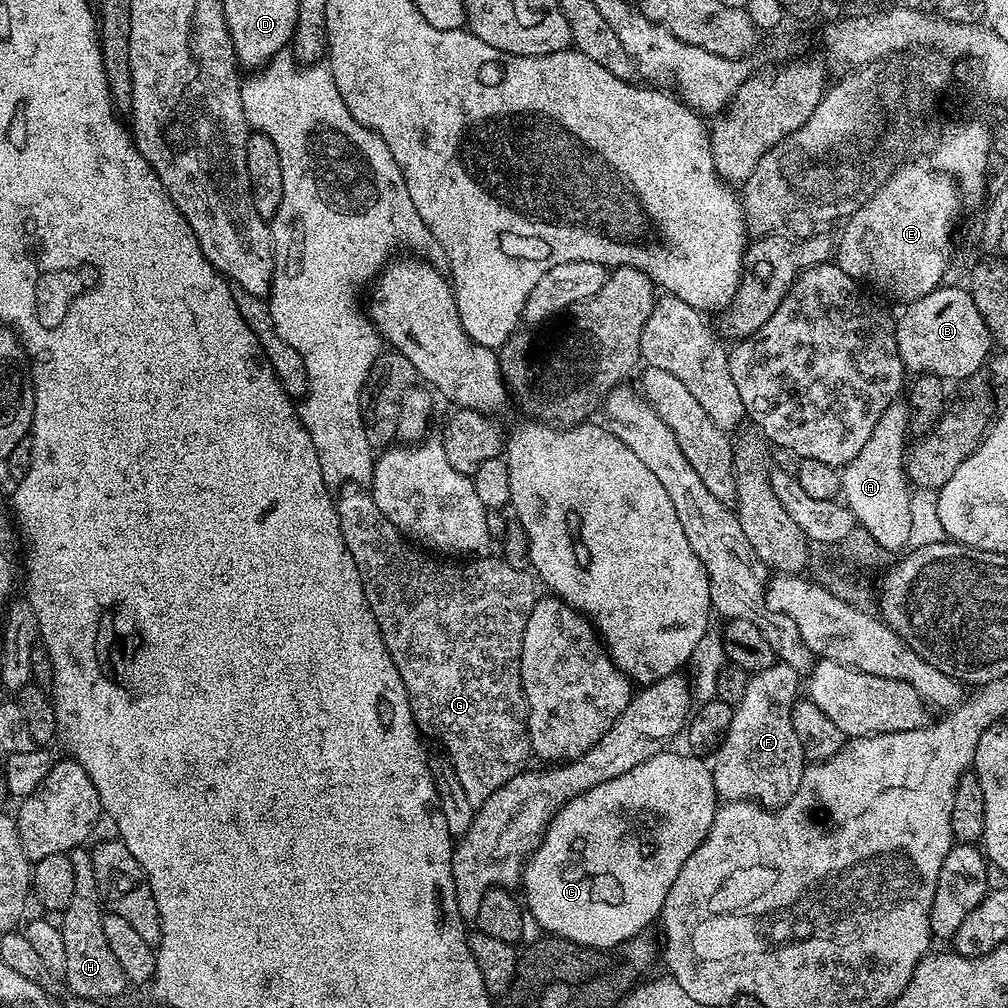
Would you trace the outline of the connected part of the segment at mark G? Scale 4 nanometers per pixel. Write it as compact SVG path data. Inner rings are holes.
M364 490L341 491L336 500L336 513L342 526L342 538L358 566L366 602L378 622L378 630L386 642L386 650L390 650L390 658L394 658L394 666L398 666L398 674L402 674L402 682L408 691L408 701L412 703L412 716L416 719L416 727L421 733L428 735L429 732L430 735L440 739L441 746L448 751L447 763L455 768L458 782L462 782L462 790L466 790L466 798L473 806L483 806L486 798L494 794L494 790L501 788L510 777L515 776L527 765L524 763L527 762L532 752L532 743L528 737L528 700L524 697L524 687L520 677L520 655L526 622L538 599L537 581L533 573L523 568L510 566L502 558L472 558L467 562L445 562L409 543L400 529L392 525L390 518L386 518L386 514L378 510L372 495Z

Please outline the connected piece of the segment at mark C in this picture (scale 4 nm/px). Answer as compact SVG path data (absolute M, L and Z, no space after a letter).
M665 750L658 755L652 756L646 762L634 766L634 770L626 770L626 774L618 774L618 778L610 778L590 790L568 800L560 809L558 809L548 828L544 831L544 836L536 849L528 857L527 864L524 865L524 874L522 877L522 889L524 888L523 903L527 910L537 919L540 928L553 936L561 936L572 942L578 942L583 948L589 950L609 950L608 948L619 949L628 943L635 936L641 935L648 923L655 921L660 915L662 906L666 902L666 894L670 886L674 886L674 878L678 878L678 870L682 870L682 862L698 850L700 843L706 838L710 826L716 817L718 807L718 797L712 769L707 763L703 764L701 758L696 754L690 756L679 756L676 752Z

